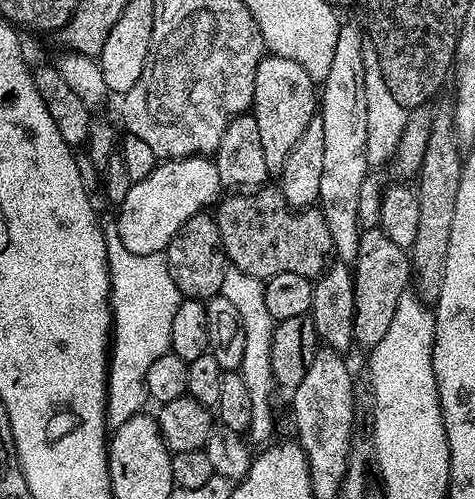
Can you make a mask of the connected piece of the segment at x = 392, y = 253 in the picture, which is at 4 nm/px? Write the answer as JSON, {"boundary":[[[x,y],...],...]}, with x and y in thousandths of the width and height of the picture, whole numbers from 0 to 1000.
{"boundary":[[[800,453],[766,457],[760,465],[756,507],[743,543],[743,577],[747,579],[743,675],[749,693],[781,699],[789,691],[798,691],[798,683],[806,683],[806,675],[823,651],[823,635],[832,629],[832,609],[840,605],[840,595],[848,595],[848,587],[863,567],[865,519],[855,497],[832,491],[832,483],[823,483],[823,475],[815,475],[815,467],[806,467]]]}

